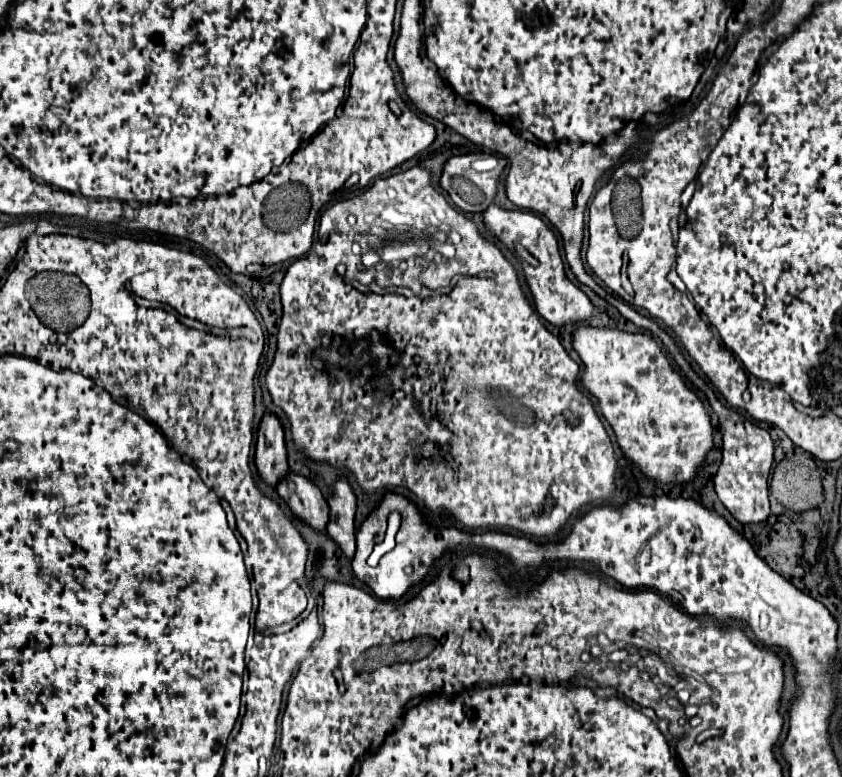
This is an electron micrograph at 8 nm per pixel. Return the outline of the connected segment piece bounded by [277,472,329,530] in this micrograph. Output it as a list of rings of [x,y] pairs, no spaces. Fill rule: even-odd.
[[[289,472],[277,484],[279,496],[289,504],[289,508],[303,518],[309,526],[321,530],[329,522],[329,506],[319,490],[309,478]]]

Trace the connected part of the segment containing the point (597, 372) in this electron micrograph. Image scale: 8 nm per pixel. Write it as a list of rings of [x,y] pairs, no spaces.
[[[577,326],[573,332],[573,348],[579,354],[585,370],[581,384],[597,398],[605,420],[617,436],[617,444],[649,480],[659,484],[691,482],[705,464],[707,452],[713,448],[713,424],[699,396],[685,384],[683,376],[671,366],[669,356],[659,348],[651,334],[629,334],[615,328]]]

